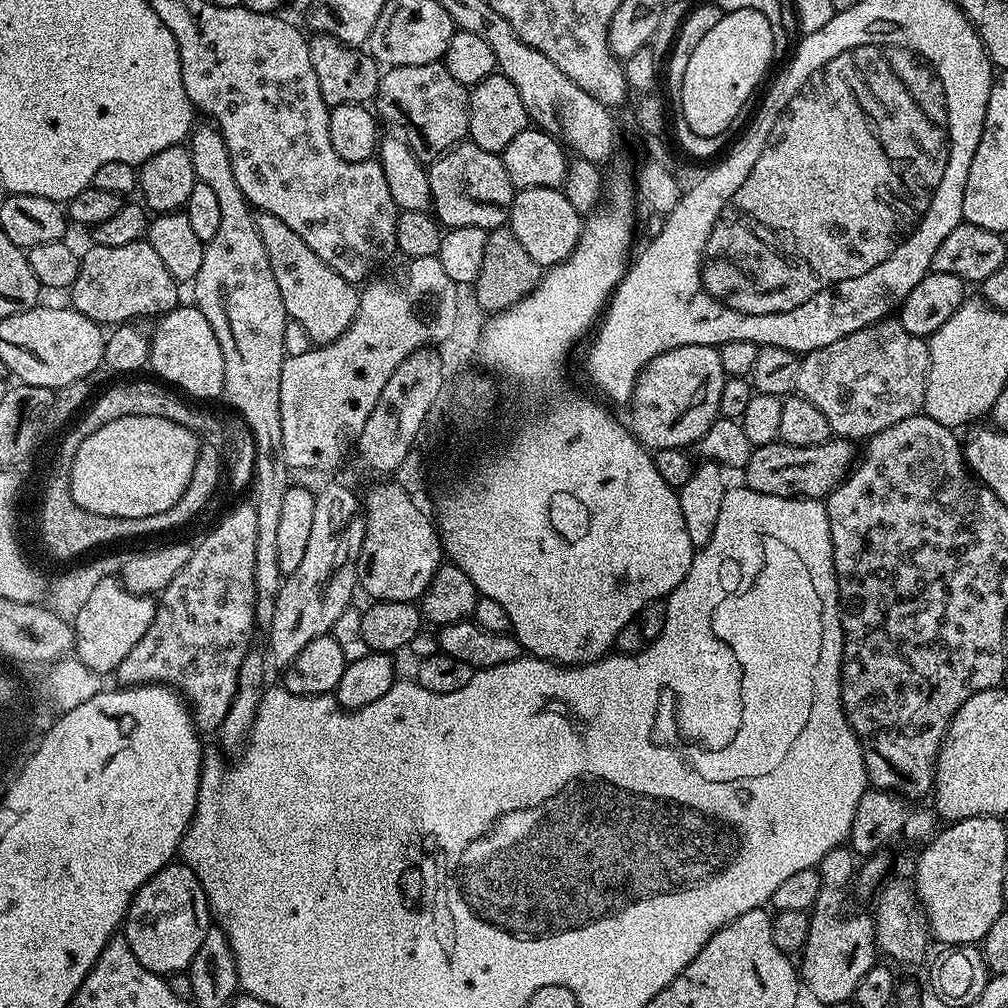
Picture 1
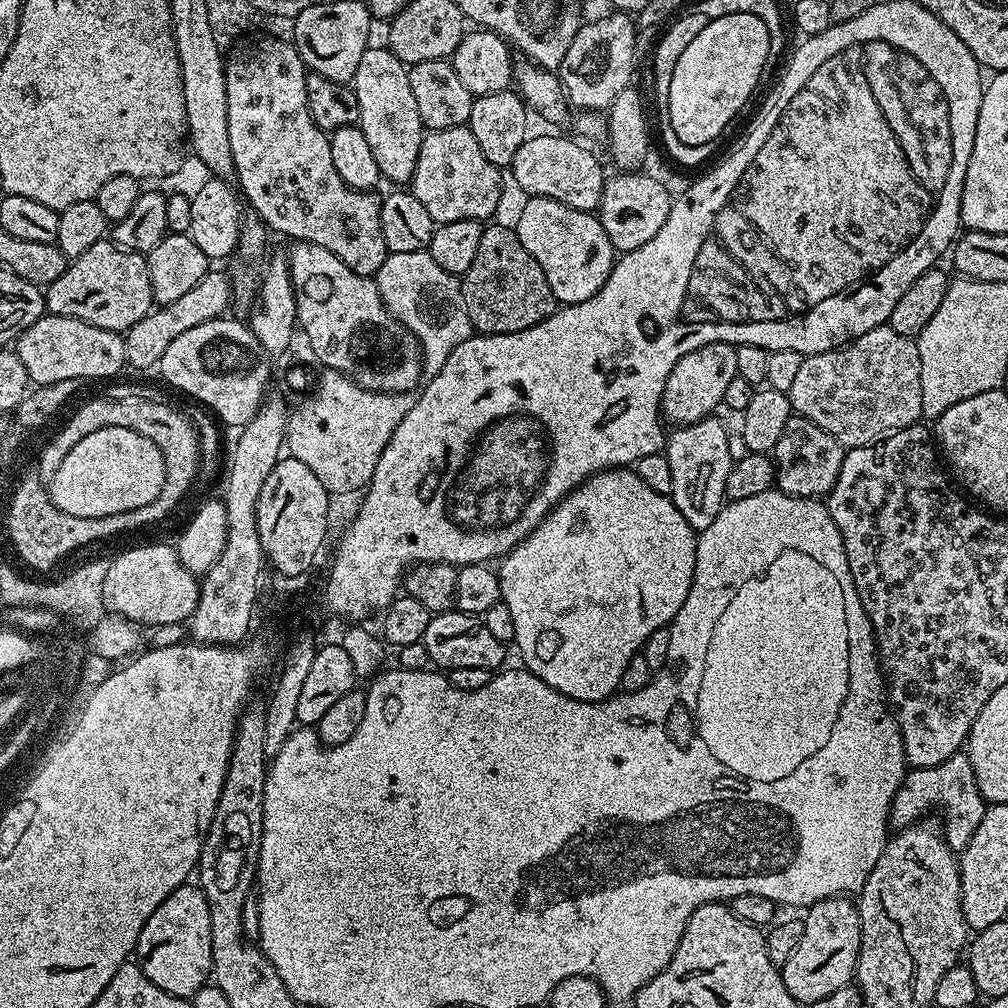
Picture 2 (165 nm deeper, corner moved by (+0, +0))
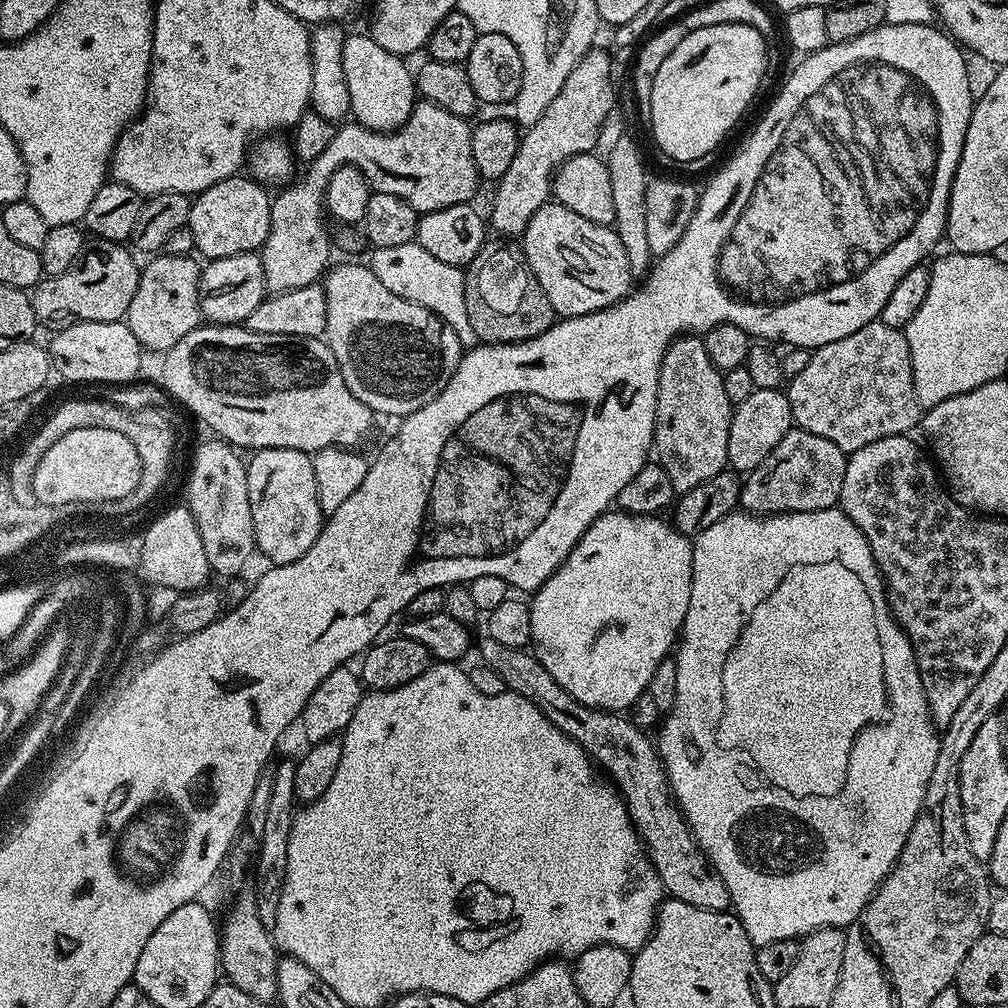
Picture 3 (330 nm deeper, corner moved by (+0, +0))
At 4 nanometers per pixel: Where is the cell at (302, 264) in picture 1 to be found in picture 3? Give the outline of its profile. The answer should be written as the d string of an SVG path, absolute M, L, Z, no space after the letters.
M367 263L340 264L329 267L322 280L326 294L326 330L323 339L330 346L350 394L358 402L371 408L373 413L403 418L414 410L426 406L450 382L454 370L460 364L462 345L458 334L446 326L436 313L406 298L398 298L378 282Z

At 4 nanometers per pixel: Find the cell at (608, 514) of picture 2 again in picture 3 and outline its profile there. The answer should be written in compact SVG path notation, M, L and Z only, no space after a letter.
M609 510L591 524L582 534L582 538L574 546L574 550L562 562L562 566L545 582L530 600L530 630L532 631L531 647L542 666L550 672L555 682L566 690L570 697L586 705L611 713L623 713L631 709L632 704L640 696L645 695L648 683L658 669L658 664L673 651L678 637L681 635L686 618L686 610L690 606L690 586L692 585L692 545L693 541L683 536L671 523L668 524L659 515L639 516L619 510Z

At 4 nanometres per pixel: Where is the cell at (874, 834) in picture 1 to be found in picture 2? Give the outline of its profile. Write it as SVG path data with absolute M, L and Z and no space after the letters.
M963 751L952 755L952 759L938 766L929 768L912 768L905 771L900 789L894 794L888 823L893 829L908 828L910 825L923 821L931 808L944 808L944 824L942 835L953 852L959 854L970 842L978 822L982 822L986 801L978 790L978 782L974 778L974 768L970 766L970 758Z

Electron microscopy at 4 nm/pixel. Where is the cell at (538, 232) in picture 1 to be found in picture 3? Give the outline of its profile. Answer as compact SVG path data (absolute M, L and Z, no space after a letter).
M549 202L537 210L526 226L522 247L530 270L534 270L534 278L546 290L546 298L550 298L557 317L601 312L623 300L633 287L630 258L622 250L615 227L590 222L561 204Z

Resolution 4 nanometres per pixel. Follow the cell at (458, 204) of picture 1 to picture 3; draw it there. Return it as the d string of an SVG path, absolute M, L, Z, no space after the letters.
M421 99L412 107L410 118L406 118L403 126L395 128L393 132L375 132L370 128L363 128L361 124L348 123L337 127L334 138L330 138L330 146L326 146L326 150L319 158L311 160L304 173L301 171L291 183L277 191L281 191L280 193L272 196L270 234L264 247L259 249L258 255L264 267L268 288L273 293L296 290L317 283L329 267L328 244L324 241L324 220L326 221L324 191L328 189L330 174L334 174L334 170L347 164L355 165L362 170L373 192L394 194L410 202L410 206L414 206L417 214L442 210L446 206L467 204L473 199L471 196L476 192L476 184L481 183L480 173L474 166L474 154L470 154L472 128L469 121L465 117L450 114L450 110L442 110L442 106L434 102Z

